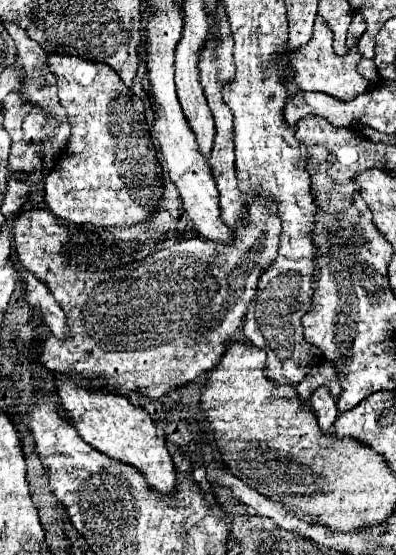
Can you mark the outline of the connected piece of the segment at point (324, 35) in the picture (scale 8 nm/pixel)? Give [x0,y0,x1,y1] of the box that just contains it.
[290,18,368,100]

